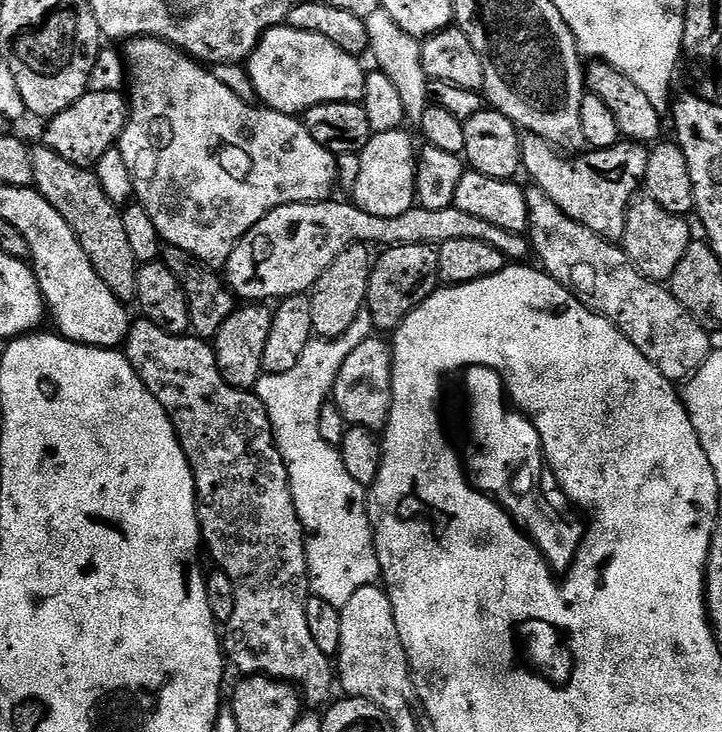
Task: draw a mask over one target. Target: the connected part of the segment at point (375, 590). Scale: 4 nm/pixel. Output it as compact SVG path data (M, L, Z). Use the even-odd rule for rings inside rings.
M371 584L354 594L350 602L340 609L342 618L342 642L338 653L338 684L344 687L343 695L358 700L368 700L377 704L383 712L389 714L400 712L404 704L400 700L412 700L412 671L408 669L408 655L402 646L402 638L398 634L398 622L394 622L394 610L390 606L390 598L383 587Z

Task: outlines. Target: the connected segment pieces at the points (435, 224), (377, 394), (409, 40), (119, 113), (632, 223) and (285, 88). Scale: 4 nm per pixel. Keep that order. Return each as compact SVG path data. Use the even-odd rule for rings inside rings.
M352 202L332 203L287 204L270 210L232 248L226 265L227 287L244 302L276 302L286 296L307 293L318 278L322 278L334 258L355 244L380 244L384 248L419 244L438 246L454 238L475 238L502 250L508 262L524 262L530 256L527 235L502 230L502 226L486 222L486 218L474 218L474 214L466 214L466 210L454 206L446 210L413 206L406 214L398 214L398 218L378 218L375 214L366 214L366 210L357 208Z
M373 338L358 345L350 353L350 358L342 362L336 384L332 387L331 399L349 426L369 428L374 433L384 429L388 425L388 415L392 405L391 343L384 338Z
M384 7L374 10L364 22L368 31L368 46L370 56L376 59L375 67L394 82L398 89L398 95L402 97L404 107L404 118L409 125L418 126L422 122L422 114L430 106L428 98L428 75L422 70L422 54L420 53L421 41L415 36L406 34L398 22L390 18L390 14Z
M85 92L74 106L59 112L47 121L48 129L44 132L43 147L54 150L66 162L74 162L74 166L91 169L100 161L102 154L113 151L124 127L128 124L128 101L120 92Z
M647 198L633 199L628 205L628 217L624 223L624 253L648 280L671 281L678 262L682 262L682 254L686 254L689 244L694 240L691 230L688 229L688 222L683 216L675 216L662 210L658 202Z
M277 26L265 32L256 43L255 50L246 61L246 67L263 107L296 116L316 104L343 100L363 101L366 68L360 63L357 57L338 50L330 38L322 38L322 34Z

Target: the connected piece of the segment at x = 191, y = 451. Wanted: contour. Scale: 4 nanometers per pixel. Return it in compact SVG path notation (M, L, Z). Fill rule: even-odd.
M140 318L133 323L132 328L128 331L128 339L122 345L122 351L134 366L136 373L139 374L140 381L146 386L146 390L150 390L150 394L154 394L154 398L158 398L162 410L166 410L166 414L172 419L176 437L180 439L180 445L186 454L194 478L196 517L200 523L200 538L203 547L206 549L207 555L208 552L212 555L212 560L216 563L213 565L219 571L224 572L234 586L234 614L230 614L230 622L222 636L222 647L227 663L231 667L233 664L240 671L240 674L270 676L274 680L287 680L297 685L302 693L302 700L305 705L324 703L324 705L327 705L333 699L334 664L328 655L322 650L318 650L318 642L314 642L314 638L310 634L310 625L306 622L306 602L310 595L310 585L308 583L308 559L306 558L306 546L304 545L304 531L292 501L288 471L284 465L280 447L276 445L276 436L272 432L272 423L266 414L266 406L256 396L255 391L244 391L227 384L226 378L221 374L216 361L215 347L209 341L202 340L195 334L175 336L166 330L162 330L154 322Z

